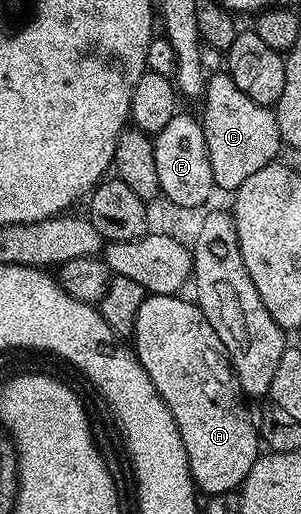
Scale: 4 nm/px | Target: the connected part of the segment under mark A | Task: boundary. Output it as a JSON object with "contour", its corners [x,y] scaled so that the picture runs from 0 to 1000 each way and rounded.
{"contour":[[[482,574],[452,621],[445,683],[485,728],[498,728],[498,743],[512,743],[525,767],[538,767],[538,782],[551,782],[551,790],[565,790],[565,805],[578,805],[591,844],[605,844],[605,868],[618,868],[638,940],[681,967],[784,957],[811,940],[817,922],[831,922],[831,907],[844,907],[850,893],[870,885],[864,844],[844,817],[811,796],[817,778],[771,720],[751,667],[718,648],[714,634],[678,617],[671,601],[598,582],[595,574]]]}

